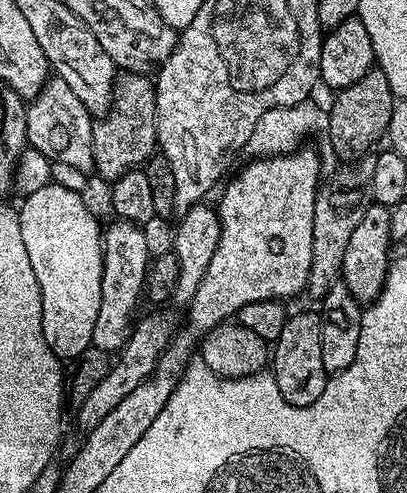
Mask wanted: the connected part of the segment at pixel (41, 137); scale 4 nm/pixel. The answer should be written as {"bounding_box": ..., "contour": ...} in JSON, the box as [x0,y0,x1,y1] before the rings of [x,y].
{"bounding_box":[26,78,94,170],"contour":[[[50,78],[44,83],[44,88],[27,105],[28,121],[26,134],[28,144],[35,146],[41,152],[43,159],[48,162],[66,160],[74,170],[88,170],[92,168],[92,126],[94,116],[86,112],[74,90],[66,86],[58,78]]]}

